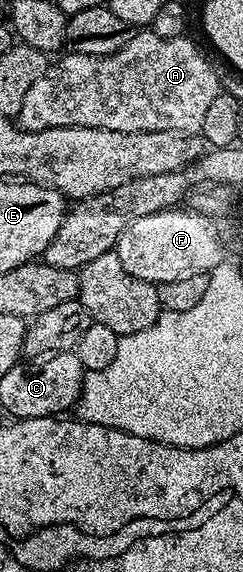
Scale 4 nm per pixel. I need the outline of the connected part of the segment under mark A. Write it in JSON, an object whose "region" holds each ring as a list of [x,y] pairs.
{"region":[[[150,30],[140,31],[138,34],[132,35],[127,41],[126,46],[121,50],[117,50],[108,56],[90,56],[89,54],[81,54],[80,52],[71,52],[67,56],[60,55],[59,61],[52,63],[44,70],[43,76],[37,78],[33,82],[33,86],[29,86],[27,93],[24,94],[24,100],[21,102],[20,112],[17,117],[19,127],[24,128],[26,132],[41,132],[50,128],[104,128],[105,130],[113,130],[114,132],[189,132],[194,133],[196,130],[202,129],[203,119],[209,110],[209,106],[213,106],[213,102],[221,95],[219,88],[219,76],[211,69],[211,64],[205,57],[199,53],[199,48],[193,41],[187,40],[186,35],[177,38],[157,38],[157,34]]]}

